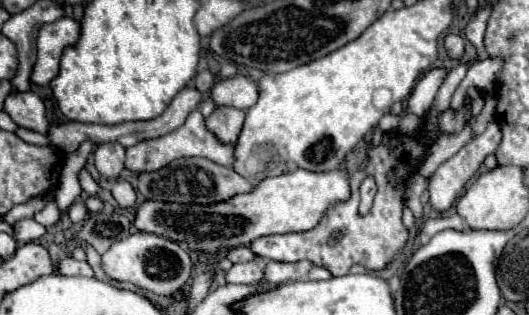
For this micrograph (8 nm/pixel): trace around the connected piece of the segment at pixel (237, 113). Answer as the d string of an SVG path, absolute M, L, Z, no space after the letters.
M216 107L216 111L206 119L206 125L222 143L236 143L244 125L244 117L246 111L242 109Z

